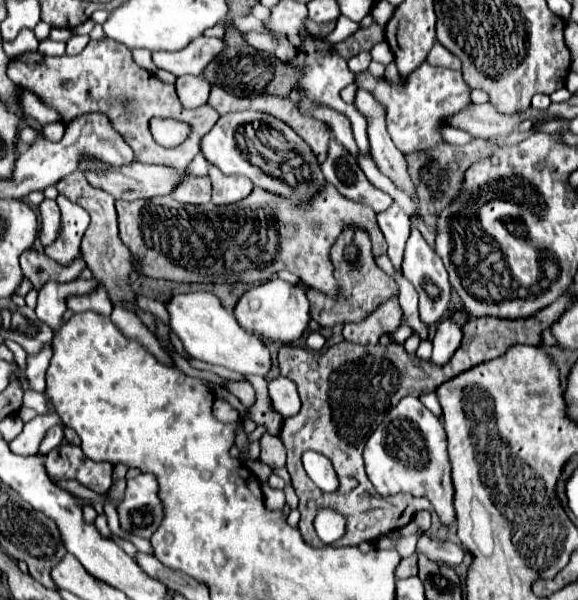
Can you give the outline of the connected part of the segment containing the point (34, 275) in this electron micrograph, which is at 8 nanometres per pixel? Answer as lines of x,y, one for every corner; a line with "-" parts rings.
25,250
21,254
21,268
23,274
33,282
35,290
41,290
45,282
71,282
73,278
79,276
79,272
85,268
83,256
79,256
71,266
63,268
57,262
51,262
45,254
37,250

